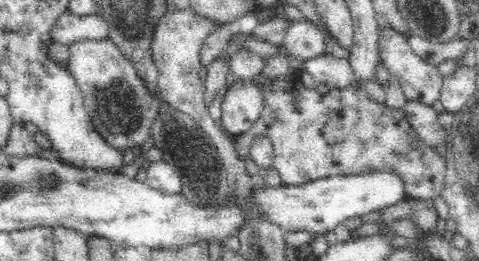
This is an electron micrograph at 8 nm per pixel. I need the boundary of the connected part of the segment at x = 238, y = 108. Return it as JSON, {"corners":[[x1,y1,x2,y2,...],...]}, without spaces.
{"corners":[[230,83,221,111,220,122,228,133,246,132,260,114,260,91,255,84]]}

